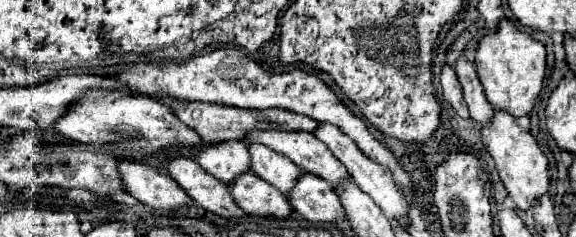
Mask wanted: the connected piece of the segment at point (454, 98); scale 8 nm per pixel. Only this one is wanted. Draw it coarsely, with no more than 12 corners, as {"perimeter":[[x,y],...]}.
{"perimeter":[[442,66],[440,82],[446,102],[458,116],[468,116],[456,72]]}

